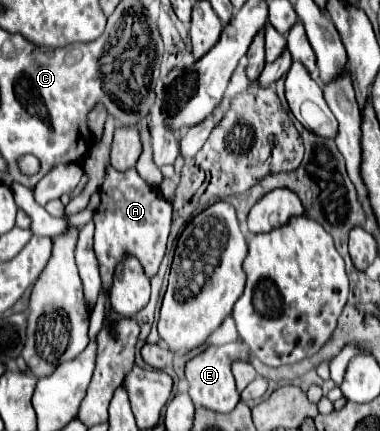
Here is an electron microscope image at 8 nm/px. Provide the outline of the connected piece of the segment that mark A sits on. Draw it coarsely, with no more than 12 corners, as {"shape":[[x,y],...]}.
{"shape":[[105,167],[95,255],[109,291],[135,255],[153,277],[171,203],[135,169]]}

